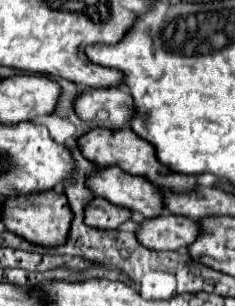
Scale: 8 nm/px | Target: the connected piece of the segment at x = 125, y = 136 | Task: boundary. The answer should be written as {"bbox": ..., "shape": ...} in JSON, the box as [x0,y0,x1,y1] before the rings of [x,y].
{"bbox":[77,126,197,192],"shape":[[[129,126],[121,128],[121,130],[109,130],[109,128],[91,128],[87,134],[77,138],[77,144],[83,152],[83,156],[93,162],[99,168],[107,168],[107,166],[119,166],[125,172],[133,174],[133,176],[141,176],[147,178],[151,184],[155,184],[157,188],[163,190],[171,190],[171,192],[187,192],[197,184],[197,176],[187,176],[187,174],[179,174],[173,172],[169,168],[165,168],[163,164],[159,164],[155,150],[149,142],[145,142],[143,138],[135,136],[135,132],[131,132]]]}

